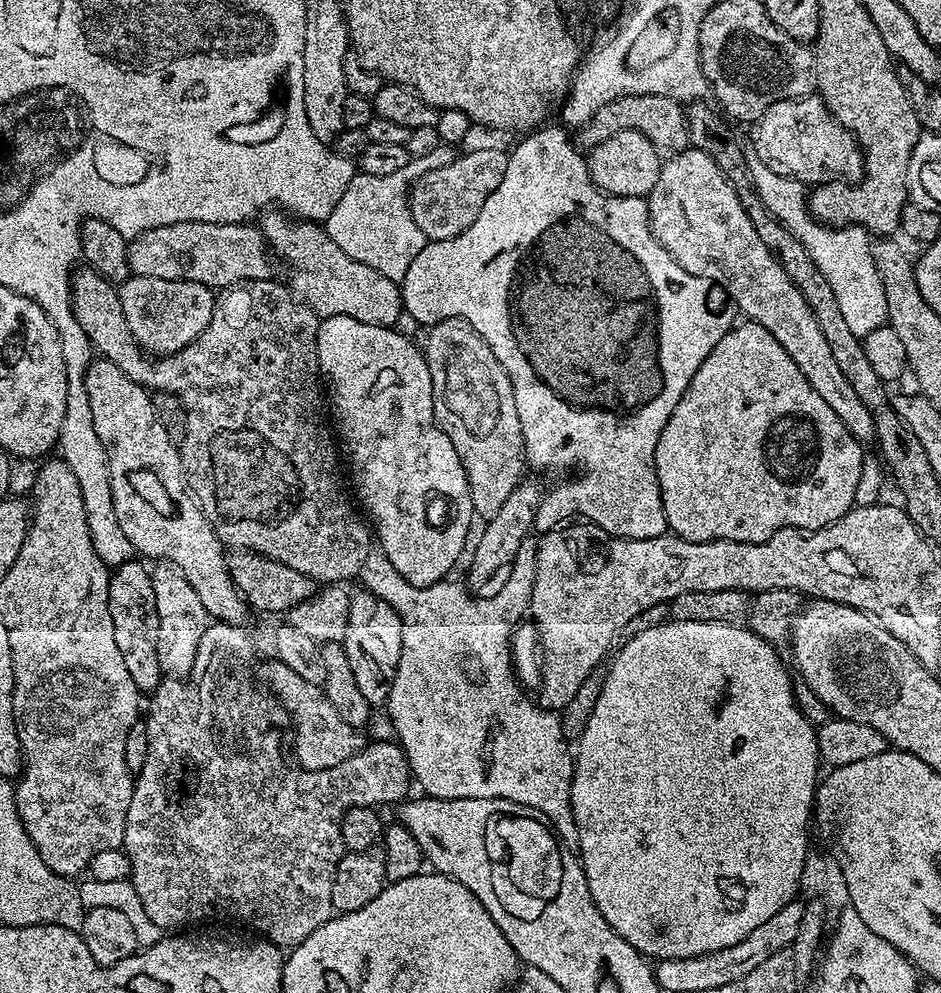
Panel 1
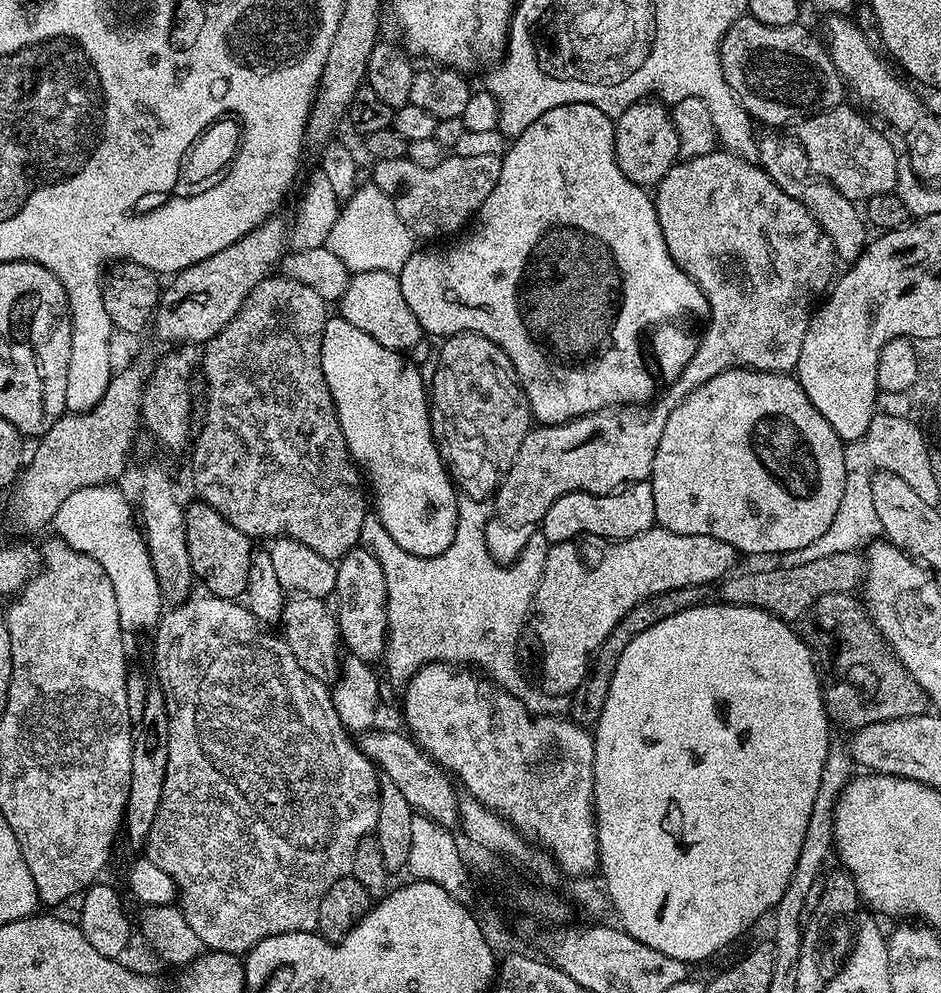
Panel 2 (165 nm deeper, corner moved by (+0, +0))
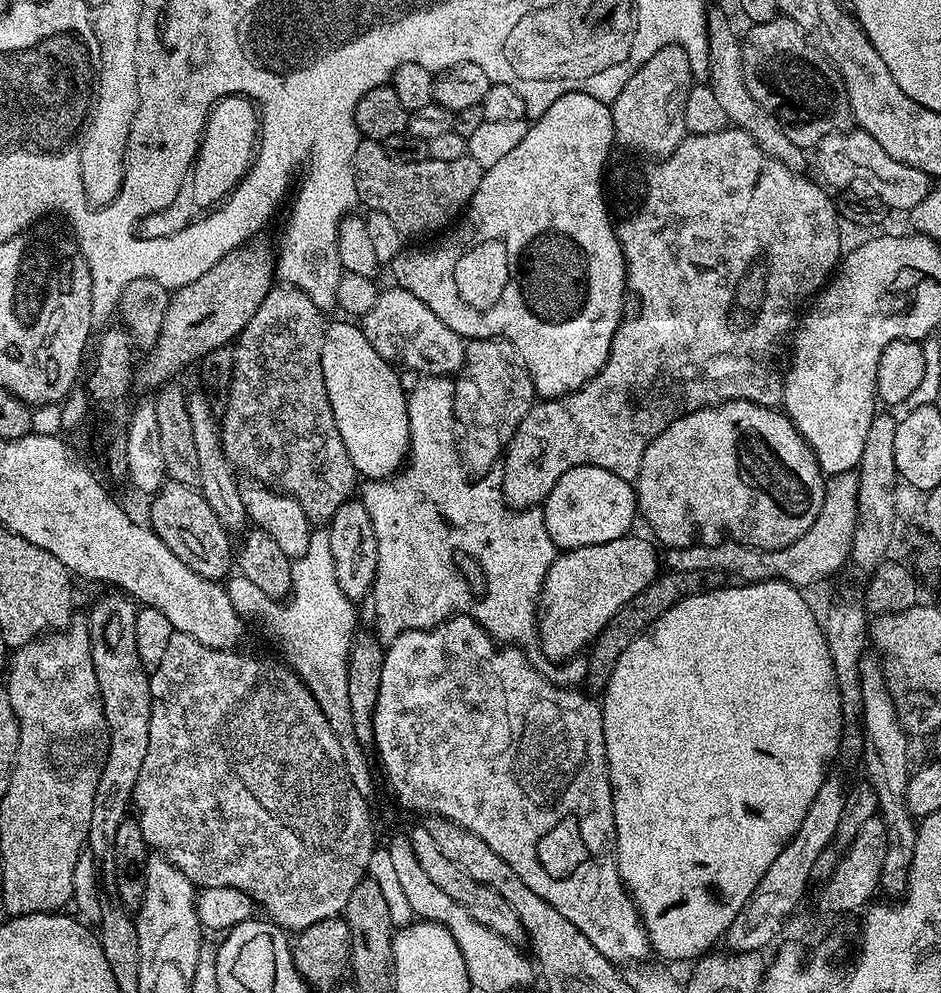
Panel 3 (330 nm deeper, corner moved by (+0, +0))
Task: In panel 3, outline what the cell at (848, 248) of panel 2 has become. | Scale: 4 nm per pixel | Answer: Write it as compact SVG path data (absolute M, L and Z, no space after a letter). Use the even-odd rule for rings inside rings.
M709 7L708 14L708 59L710 61L710 86L722 105L722 110L726 110L726 118L729 125L740 128L748 132L754 138L754 142L770 158L782 162L786 167L793 170L800 170L804 164L805 149L800 148L782 130L782 126L764 109L754 102L750 90L746 90L746 82L742 74L742 50L740 49L742 40L734 29L728 25L728 16L720 8Z

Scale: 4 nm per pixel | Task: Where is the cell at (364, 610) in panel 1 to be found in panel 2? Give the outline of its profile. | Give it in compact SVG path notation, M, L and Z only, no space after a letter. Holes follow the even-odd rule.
M363 546L351 548L336 564L335 599L340 599L340 605L335 605L336 621L340 624L340 639L343 647L351 655L360 660L376 662L384 655L384 647L388 645L388 595L386 594L386 574L382 574L382 566L378 566L378 558Z

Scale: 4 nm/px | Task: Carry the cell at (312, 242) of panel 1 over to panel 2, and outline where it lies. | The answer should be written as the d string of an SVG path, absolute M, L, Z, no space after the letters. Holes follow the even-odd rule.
M382 270L355 273L338 301L338 307L339 319L350 322L350 326L358 326L362 334L370 334L374 342L382 342L382 346L393 348L395 352L407 353L407 348L414 347L422 337L414 310L410 310L410 306L406 306L406 298L402 298L402 286L397 273Z

